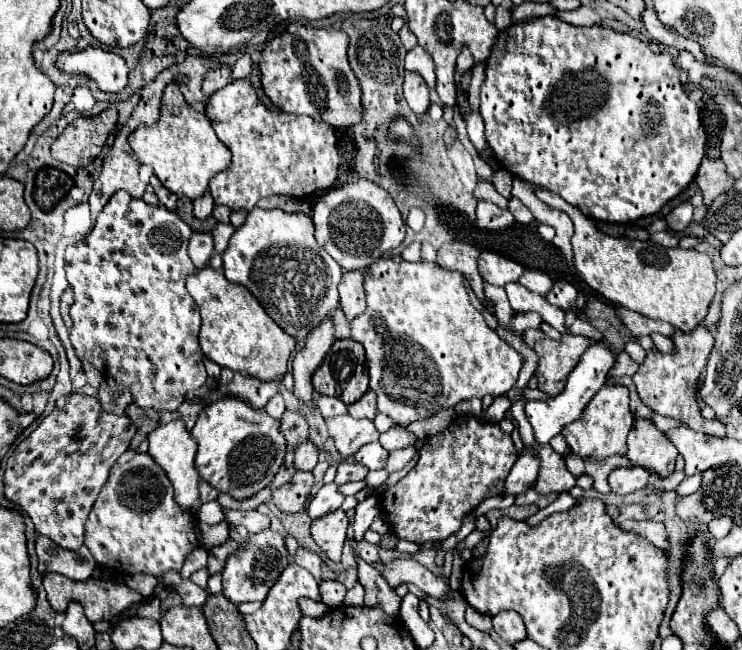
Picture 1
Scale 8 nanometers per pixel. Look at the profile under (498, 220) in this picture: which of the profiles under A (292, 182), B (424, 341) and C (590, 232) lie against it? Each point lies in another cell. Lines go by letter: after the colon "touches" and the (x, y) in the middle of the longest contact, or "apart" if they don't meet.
A: apart
B: apart
C: apart

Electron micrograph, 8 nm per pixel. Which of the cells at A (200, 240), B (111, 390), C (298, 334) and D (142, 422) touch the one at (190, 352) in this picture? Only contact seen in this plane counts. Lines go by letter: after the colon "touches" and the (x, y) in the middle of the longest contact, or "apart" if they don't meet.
A: touches (189, 255)
B: touches (122, 383)
C: apart
D: touches (148, 408)

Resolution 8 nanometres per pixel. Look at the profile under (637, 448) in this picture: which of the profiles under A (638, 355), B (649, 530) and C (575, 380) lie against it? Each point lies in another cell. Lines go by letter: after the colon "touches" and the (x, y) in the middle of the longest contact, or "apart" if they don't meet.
A: apart
B: apart
C: apart

